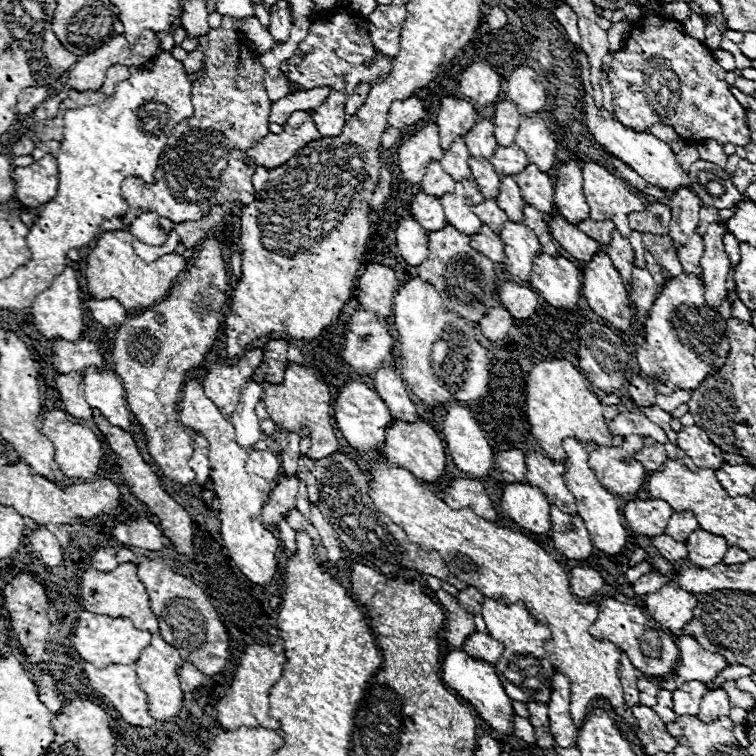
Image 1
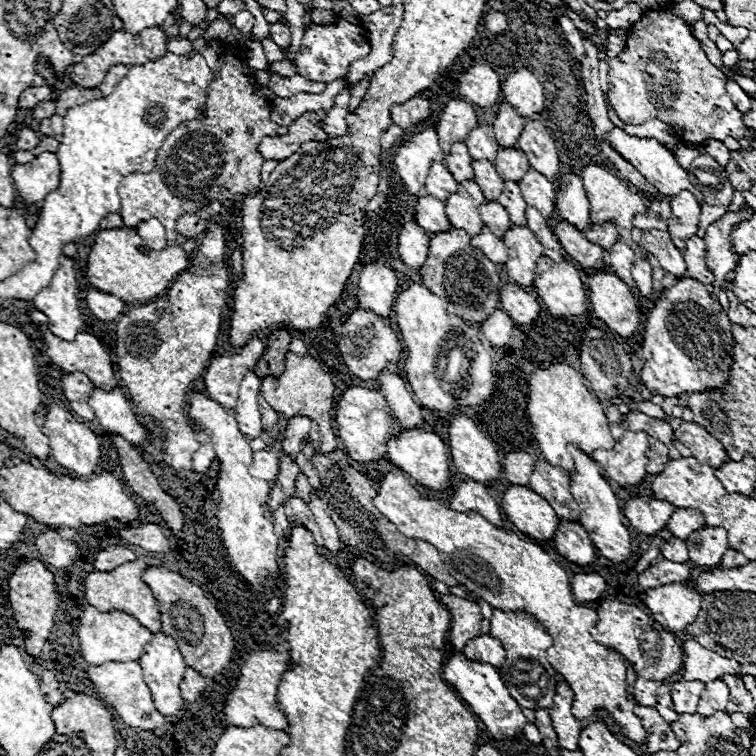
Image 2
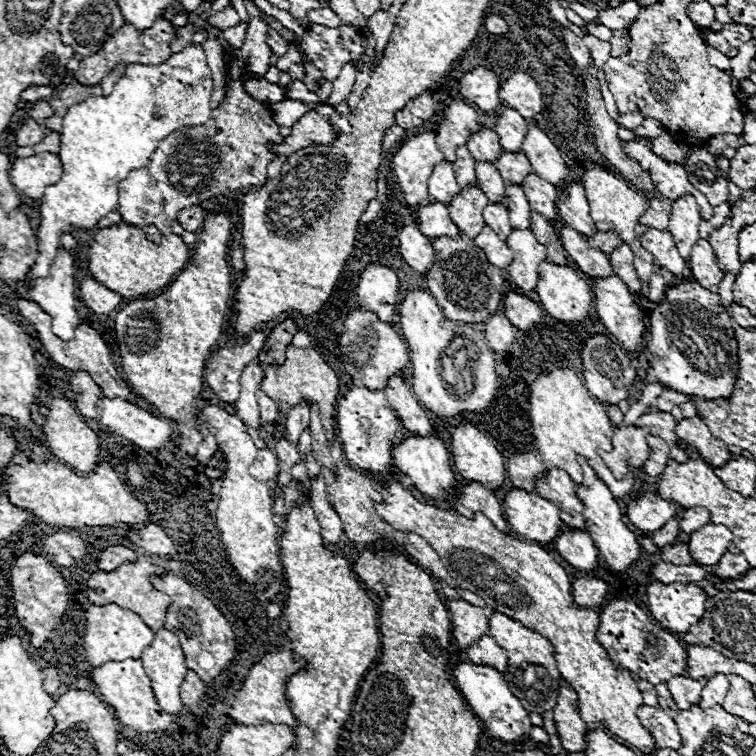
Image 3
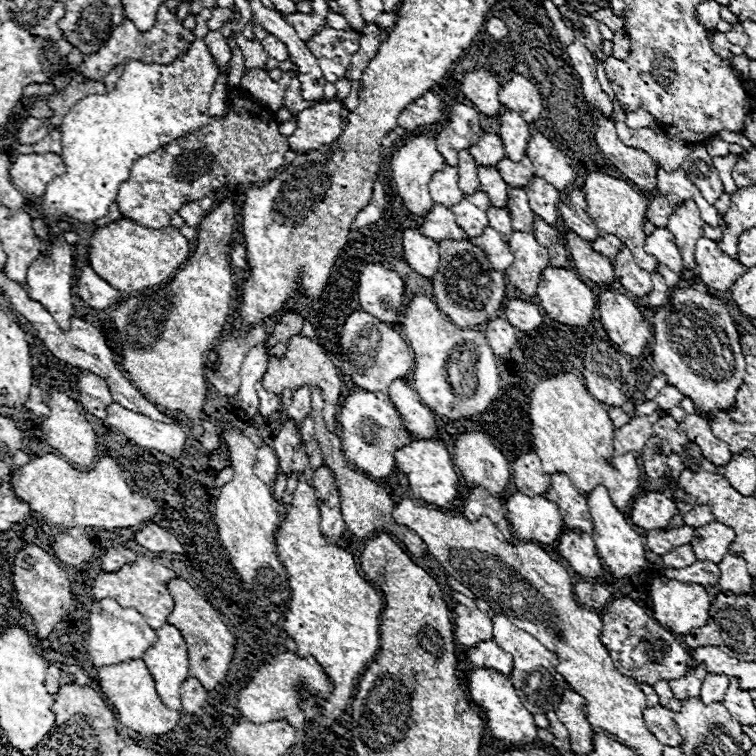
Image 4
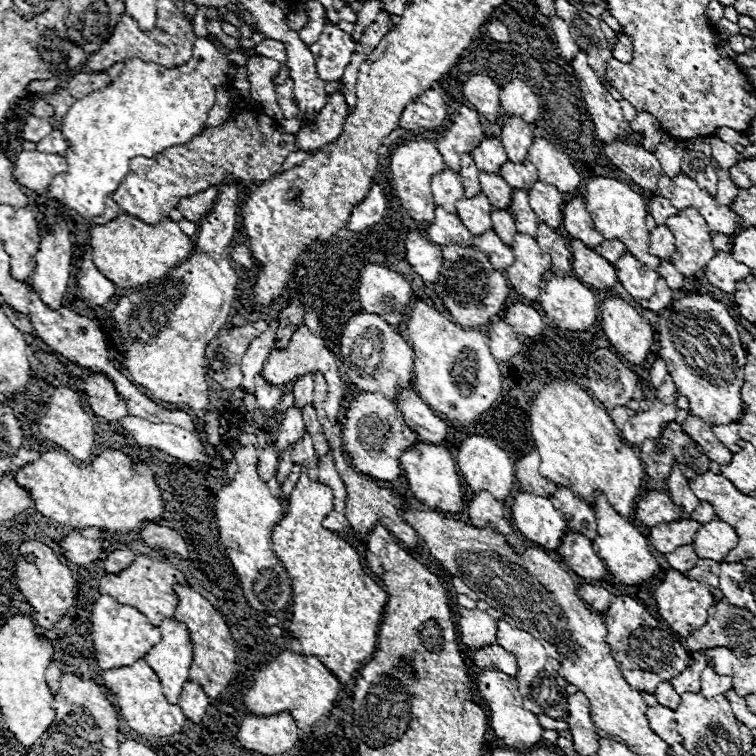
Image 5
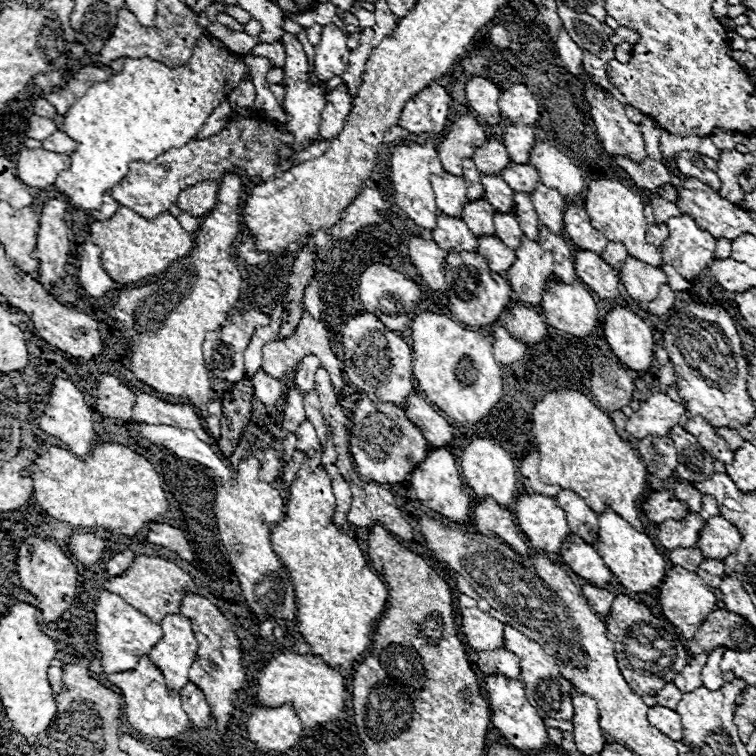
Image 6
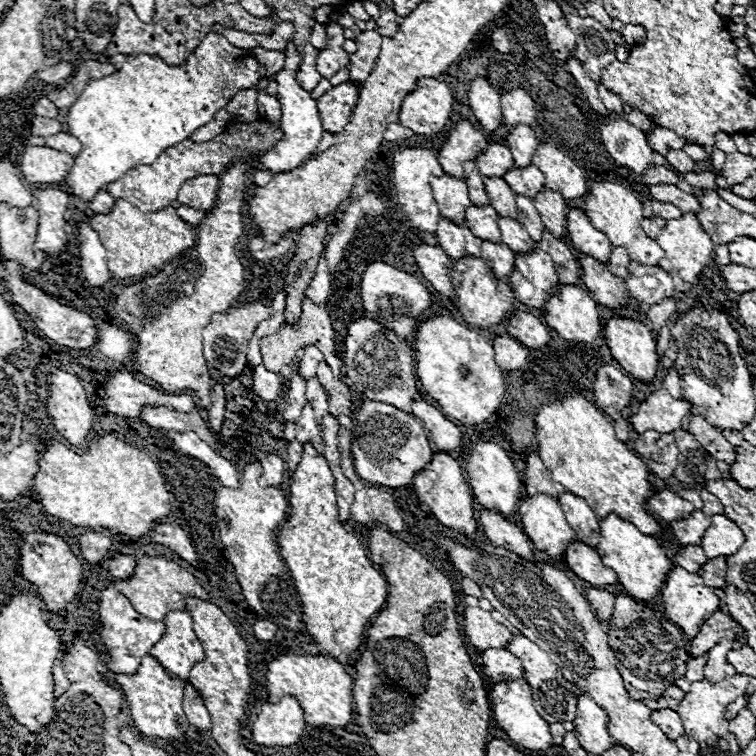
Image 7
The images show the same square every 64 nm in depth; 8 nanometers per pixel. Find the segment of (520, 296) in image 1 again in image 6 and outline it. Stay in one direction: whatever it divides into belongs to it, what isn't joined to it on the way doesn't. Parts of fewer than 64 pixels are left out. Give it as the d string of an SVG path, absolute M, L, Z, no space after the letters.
M522 304L510 306L504 312L502 322L522 342L532 342L534 344L534 342L540 342L546 336L546 324L544 324L542 316L534 310L530 310L530 308L522 306Z

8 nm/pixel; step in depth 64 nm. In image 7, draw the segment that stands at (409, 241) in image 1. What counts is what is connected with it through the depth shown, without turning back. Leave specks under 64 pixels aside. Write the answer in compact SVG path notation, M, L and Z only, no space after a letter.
M424 242L414 244L414 260L418 264L418 270L422 272L422 276L430 282L434 290L438 290L440 294L454 296L452 282L446 274L446 270L450 268L450 258L438 244L436 246L430 246Z

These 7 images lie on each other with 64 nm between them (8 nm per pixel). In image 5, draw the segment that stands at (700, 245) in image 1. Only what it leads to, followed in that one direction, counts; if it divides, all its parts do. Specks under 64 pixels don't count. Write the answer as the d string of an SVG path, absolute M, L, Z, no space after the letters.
M714 250L714 258L704 266L704 274L708 282L728 294L732 292L732 284L736 280L742 280L752 272L754 270L750 270L742 262L736 262L730 252L722 252L722 250Z

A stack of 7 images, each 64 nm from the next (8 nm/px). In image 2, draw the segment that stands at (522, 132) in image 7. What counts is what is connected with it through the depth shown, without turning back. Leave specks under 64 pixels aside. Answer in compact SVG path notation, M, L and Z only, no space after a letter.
M502 102L498 108L498 116L494 120L494 134L496 134L496 142L502 148L512 148L516 146L516 140L522 132L522 124L526 122L526 118L522 118L514 106Z

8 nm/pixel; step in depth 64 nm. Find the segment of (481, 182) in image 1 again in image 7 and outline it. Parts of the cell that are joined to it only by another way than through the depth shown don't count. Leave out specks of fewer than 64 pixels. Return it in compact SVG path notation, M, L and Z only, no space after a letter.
M484 178L484 188L490 198L490 204L500 216L518 216L516 212L516 194L508 188L502 178Z

